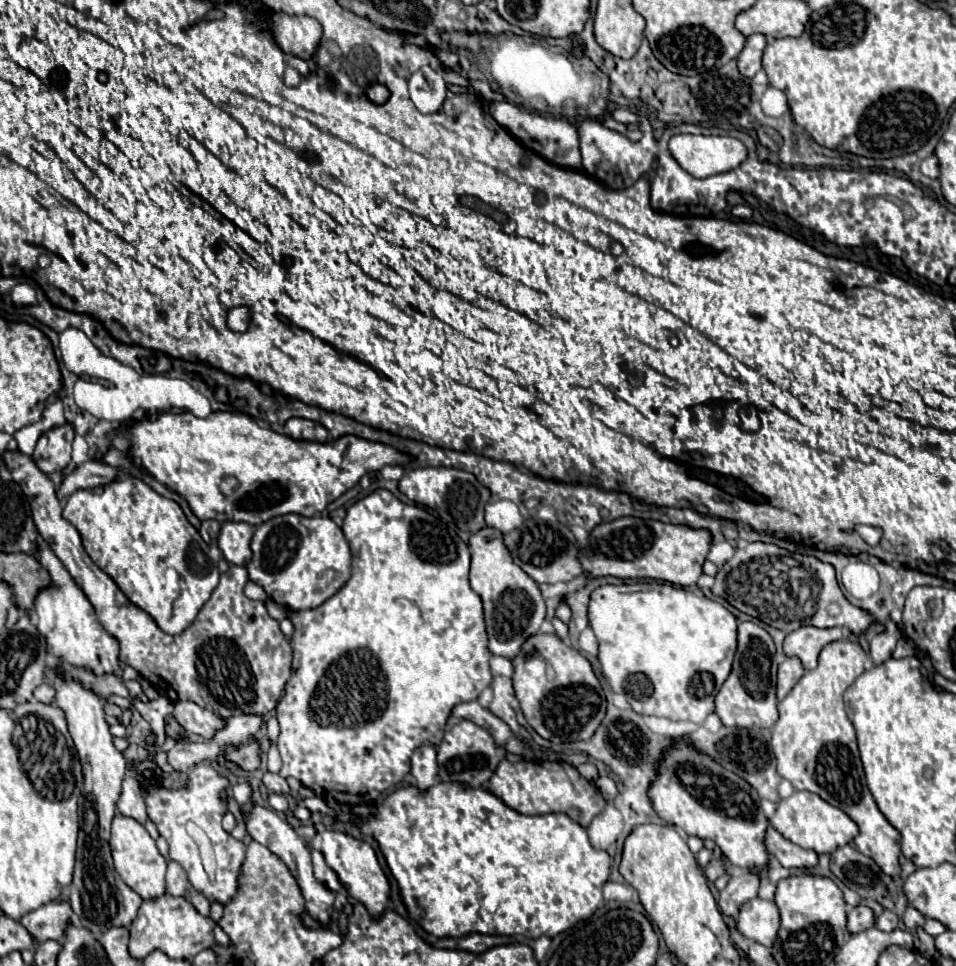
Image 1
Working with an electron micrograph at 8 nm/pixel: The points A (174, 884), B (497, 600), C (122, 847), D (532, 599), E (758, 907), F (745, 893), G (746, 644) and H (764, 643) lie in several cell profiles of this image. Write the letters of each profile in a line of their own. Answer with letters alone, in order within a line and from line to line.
A
B D
C
E
F
G H

